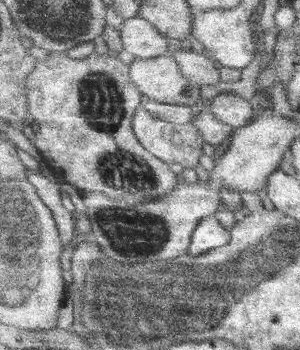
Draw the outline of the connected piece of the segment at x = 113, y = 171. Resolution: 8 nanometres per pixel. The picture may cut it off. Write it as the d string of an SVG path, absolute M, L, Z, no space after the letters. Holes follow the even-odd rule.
M49 51L49 57L29 75L26 87L30 122L35 122L35 148L50 168L63 172L66 183L81 193L103 192L133 205L151 202L176 189L177 176L169 164L143 148L133 132L143 92L131 82L129 65L117 56L94 52L79 60L65 52ZM79 90L83 90L85 102L83 98L79 102ZM93 114L95 126L91 122Z

